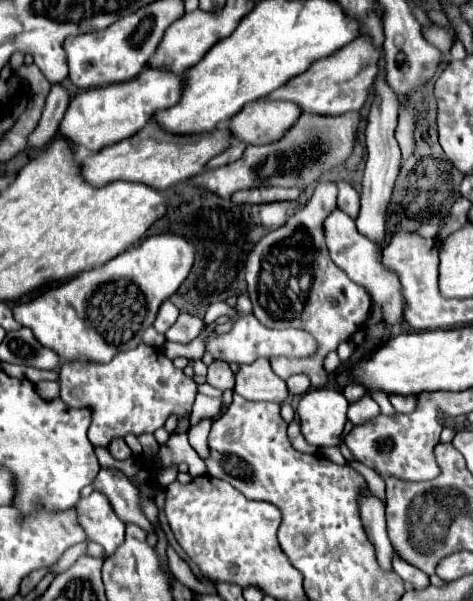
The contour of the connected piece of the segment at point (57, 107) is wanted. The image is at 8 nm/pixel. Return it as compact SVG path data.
M55 83L49 97L47 97L47 103L45 103L45 109L43 109L43 117L37 125L37 129L29 135L29 141L27 141L27 149L35 149L35 147L45 147L49 143L49 139L55 137L57 129L59 129L59 123L65 115L65 109L69 105L69 95L67 95L67 89L63 89L63 85Z

